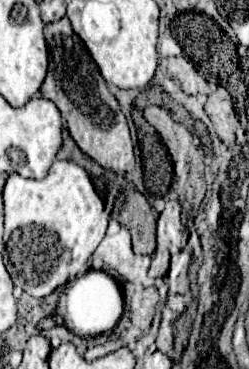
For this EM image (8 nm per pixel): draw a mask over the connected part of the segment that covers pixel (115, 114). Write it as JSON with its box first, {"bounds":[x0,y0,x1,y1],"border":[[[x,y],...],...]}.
{"bounds":[39,17,135,173],"border":[[[63,17],[45,25],[45,39],[49,47],[49,71],[39,93],[57,105],[63,125],[67,125],[69,135],[85,155],[115,173],[131,171],[135,167],[135,157],[127,121],[117,105],[117,99],[107,89],[103,77],[99,77],[99,69],[83,41],[73,33],[69,19]]]}

